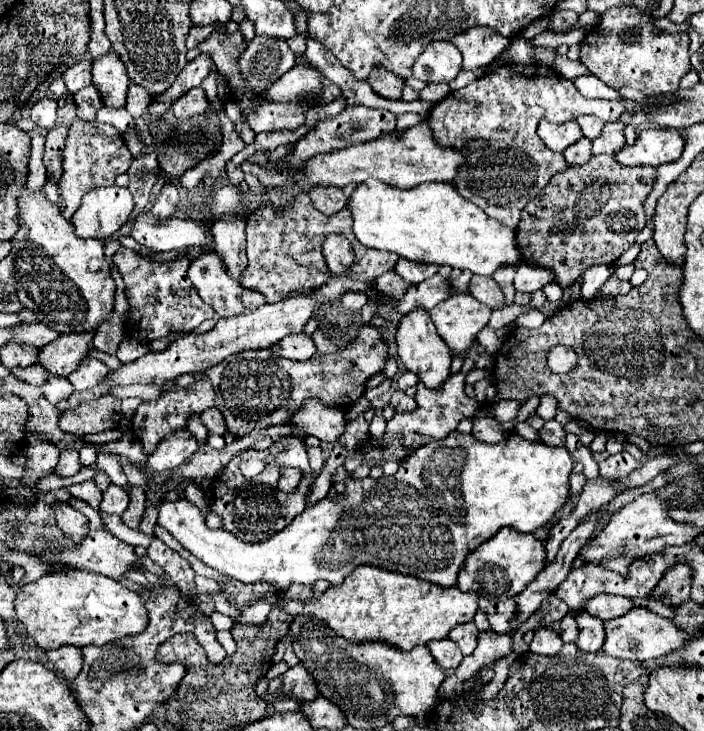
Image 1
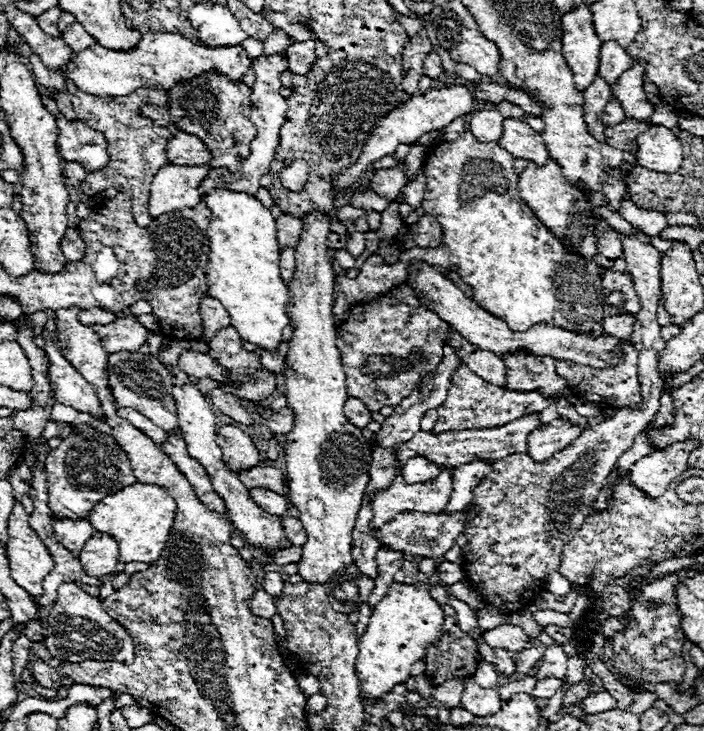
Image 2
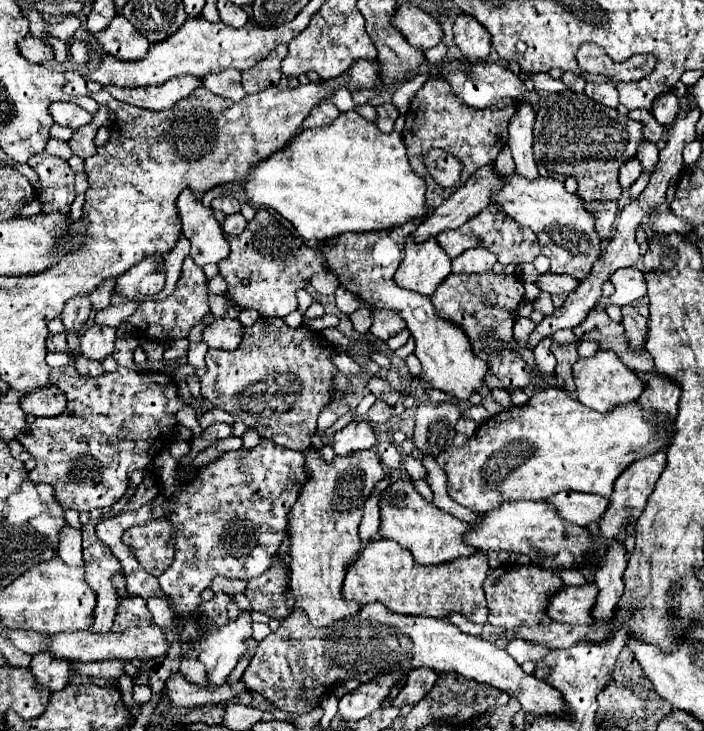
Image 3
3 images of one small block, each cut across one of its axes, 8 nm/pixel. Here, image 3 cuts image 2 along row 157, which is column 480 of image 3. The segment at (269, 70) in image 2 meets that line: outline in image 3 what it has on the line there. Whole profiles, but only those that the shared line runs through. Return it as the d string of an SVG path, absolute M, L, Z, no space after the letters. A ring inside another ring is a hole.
M484 248L466 250L460 258L452 260L452 272L456 274L482 274L492 270L496 264L496 256Z

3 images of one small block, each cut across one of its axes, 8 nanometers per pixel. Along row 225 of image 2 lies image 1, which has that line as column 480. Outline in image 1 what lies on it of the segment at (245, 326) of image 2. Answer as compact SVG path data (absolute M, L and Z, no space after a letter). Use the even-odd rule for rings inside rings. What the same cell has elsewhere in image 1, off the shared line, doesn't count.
M370 178L352 192L346 210L354 218L352 232L368 248L390 250L402 258L426 264L448 264L474 274L492 276L502 264L520 264L516 232L486 216L464 200L448 182L420 184L412 190L392 188Z

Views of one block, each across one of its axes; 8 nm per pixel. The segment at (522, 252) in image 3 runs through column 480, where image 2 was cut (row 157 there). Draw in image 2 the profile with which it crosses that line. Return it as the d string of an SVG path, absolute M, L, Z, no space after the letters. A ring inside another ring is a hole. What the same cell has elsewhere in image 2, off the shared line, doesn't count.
M204 72L192 80L174 84L168 90L168 106L140 106L140 114L150 118L156 126L176 124L180 130L198 136L212 152L212 168L240 170L240 164L250 154L250 142L256 136L256 126L250 120L250 88L242 80L228 80L218 72Z

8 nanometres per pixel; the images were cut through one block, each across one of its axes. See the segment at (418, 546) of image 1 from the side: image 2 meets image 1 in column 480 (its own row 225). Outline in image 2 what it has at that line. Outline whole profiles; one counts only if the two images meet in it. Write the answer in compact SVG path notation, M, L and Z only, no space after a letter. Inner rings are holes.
M468 130L462 132L456 140L434 142L426 150L424 158L424 176L426 192L422 208L426 214L436 216L442 224L444 240L438 248L412 248L400 252L398 262L388 264L382 256L372 254L360 268L358 278L336 276L340 290L346 294L350 304L354 302L372 302L376 296L390 292L406 280L412 260L426 262L430 266L442 266L446 270L458 272L466 284L472 284L474 296L482 308L488 308L494 316L506 320L514 332L524 332L532 324L546 322L564 326L574 332L588 332L594 324L600 324L604 318L602 310L602 276L594 262L588 262L576 254L568 254L562 242L534 216L534 212L524 204L518 194L518 174L514 170L514 158L500 148L496 142L478 142Z

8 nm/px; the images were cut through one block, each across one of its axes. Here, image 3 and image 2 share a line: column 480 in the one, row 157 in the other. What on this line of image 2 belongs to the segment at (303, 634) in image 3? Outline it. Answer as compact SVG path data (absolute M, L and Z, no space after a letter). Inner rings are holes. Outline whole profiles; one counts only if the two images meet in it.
M650 126L638 138L638 164L654 172L678 172L682 166L682 146L672 130L664 126Z

